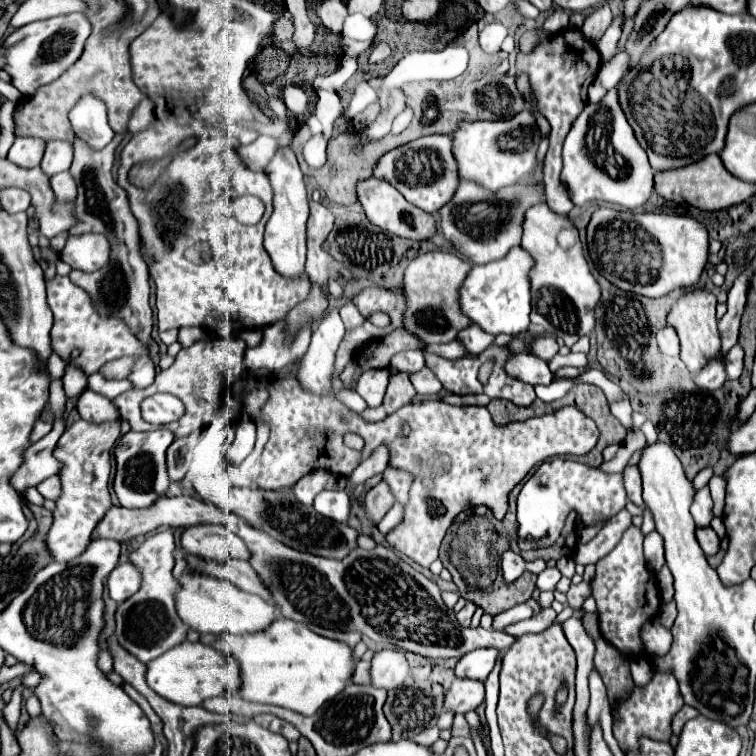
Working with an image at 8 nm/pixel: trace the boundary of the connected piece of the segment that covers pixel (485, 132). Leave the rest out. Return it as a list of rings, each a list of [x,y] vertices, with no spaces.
[[[528,109],[506,121],[464,121],[452,133],[452,147],[456,155],[460,181],[480,183],[488,191],[514,185],[528,177],[536,167],[536,151],[542,135]]]

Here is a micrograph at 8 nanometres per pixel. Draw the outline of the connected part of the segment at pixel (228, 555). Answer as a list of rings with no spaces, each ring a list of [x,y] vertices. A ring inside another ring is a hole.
[[[194,525],[182,533],[182,549],[188,555],[200,557],[204,561],[230,561],[230,559],[250,559],[250,551],[244,541],[228,531],[224,525]]]

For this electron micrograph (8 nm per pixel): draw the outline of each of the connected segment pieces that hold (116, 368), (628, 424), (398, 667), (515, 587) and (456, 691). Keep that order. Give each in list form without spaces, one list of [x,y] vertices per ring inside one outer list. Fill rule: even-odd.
[[[112,361],[112,363],[104,365],[104,367],[100,369],[100,373],[102,373],[106,379],[122,379],[122,377],[126,377],[128,369],[130,369],[130,363],[126,363],[126,361]]]
[[[620,401],[620,403],[612,403],[610,405],[610,411],[612,411],[612,415],[624,425],[624,429],[626,429],[626,433],[630,433],[632,431],[632,407],[630,407],[630,403],[628,401]]]
[[[384,649],[374,653],[370,667],[370,685],[380,689],[402,687],[408,677],[408,661],[402,649]]]
[[[531,472],[510,492],[509,508],[502,521],[492,519],[490,509],[483,505],[473,508],[473,514],[466,517],[464,523],[460,525],[452,525],[452,529],[446,533],[442,547],[440,547],[440,561],[444,563],[444,567],[452,573],[452,581],[458,585],[460,595],[466,601],[472,601],[491,616],[496,616],[518,603],[524,603],[530,599],[534,585],[536,585],[536,575],[532,573],[524,573],[522,577],[518,577],[512,583],[506,583],[502,577],[502,571],[498,567],[498,559],[500,555],[510,547],[516,547],[516,502],[524,483],[532,476]],[[487,518],[487,519],[484,519]],[[476,581],[476,583],[474,583]]]
[[[456,679],[444,695],[444,711],[468,713],[484,701],[484,683],[472,679]]]

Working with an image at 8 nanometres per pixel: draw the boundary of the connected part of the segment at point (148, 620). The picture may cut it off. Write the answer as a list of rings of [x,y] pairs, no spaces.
[[[172,529],[154,533],[148,537],[140,547],[136,547],[128,561],[134,563],[140,569],[142,575],[142,587],[124,603],[118,605],[116,611],[116,639],[118,643],[132,653],[142,663],[148,663],[162,655],[164,651],[172,649],[174,645],[182,643],[186,639],[188,627],[180,621],[174,609],[174,593],[178,589],[176,579],[172,577],[174,567],[174,535]]]

